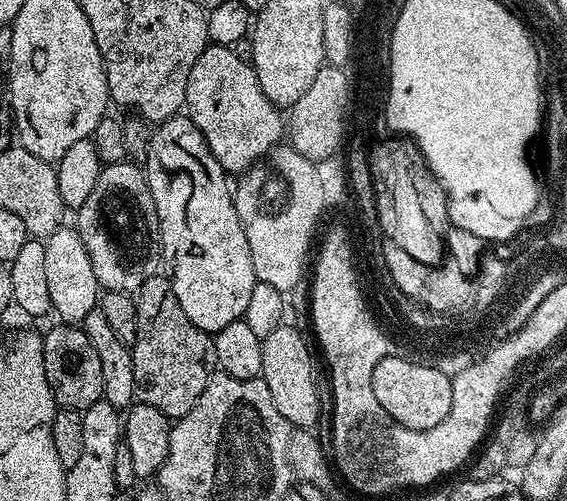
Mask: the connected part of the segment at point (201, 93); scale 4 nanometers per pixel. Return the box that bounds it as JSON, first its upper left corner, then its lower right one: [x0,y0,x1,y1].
[184,45,283,173]

